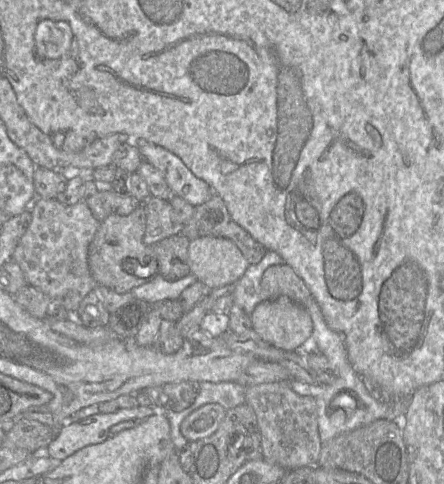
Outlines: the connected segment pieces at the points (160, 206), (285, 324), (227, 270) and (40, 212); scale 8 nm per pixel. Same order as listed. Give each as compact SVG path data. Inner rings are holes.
M149 196L142 202L146 211L146 226L143 241L153 244L172 235L180 234L183 226L168 200Z
M287 296L260 302L249 317L251 329L276 348L295 351L310 344L312 319L305 306Z
M203 236L190 240L188 265L197 281L210 290L234 284L249 263L230 239Z
M39 199L31 213L31 223L16 246L12 260L23 271L28 285L75 313L82 300L97 286L90 272L88 250L100 222L81 201L64 205L57 199Z

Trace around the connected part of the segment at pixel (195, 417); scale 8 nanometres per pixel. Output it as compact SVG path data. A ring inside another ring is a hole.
M205 404L181 422L181 434L188 442L209 437L217 430L225 414L226 410L220 404Z

